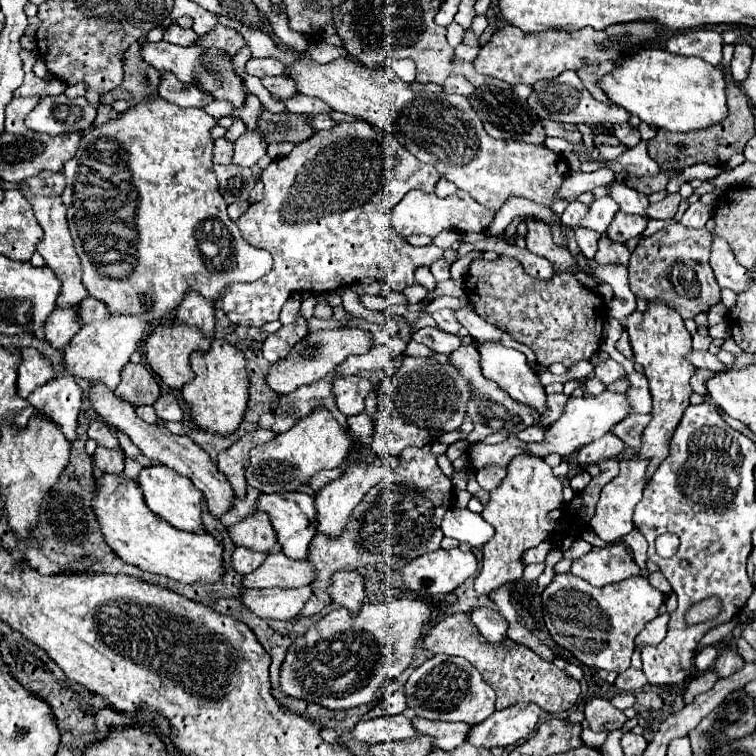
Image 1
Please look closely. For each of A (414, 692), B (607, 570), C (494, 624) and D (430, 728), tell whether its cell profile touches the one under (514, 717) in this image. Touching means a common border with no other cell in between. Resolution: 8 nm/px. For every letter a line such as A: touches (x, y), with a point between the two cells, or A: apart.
A: touches (484, 718)
B: apart
C: apart
D: touches (469, 732)

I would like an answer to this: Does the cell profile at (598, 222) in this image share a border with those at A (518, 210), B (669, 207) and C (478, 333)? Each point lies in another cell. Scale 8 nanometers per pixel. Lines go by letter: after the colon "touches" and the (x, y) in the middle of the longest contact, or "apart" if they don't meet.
A: apart
B: apart
C: apart

